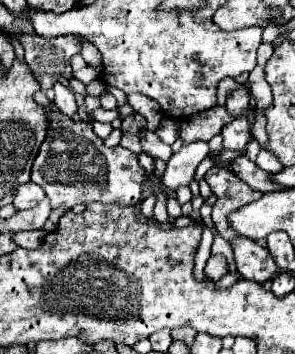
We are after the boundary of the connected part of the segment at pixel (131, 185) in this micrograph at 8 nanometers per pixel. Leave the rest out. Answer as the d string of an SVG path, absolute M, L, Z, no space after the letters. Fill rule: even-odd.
M48 105L44 109L48 115L48 129L32 165L32 181L44 189L52 209L72 209L78 203L88 205L92 201L120 201L122 205L130 205L140 199L144 169L140 167L136 153L120 145L106 147L104 141L92 131L90 123L74 121L56 105Z

